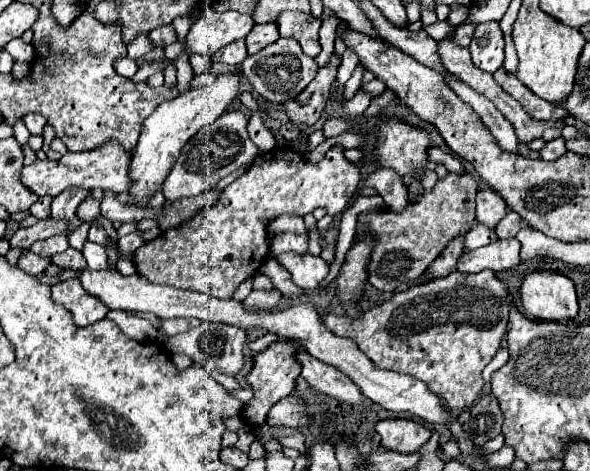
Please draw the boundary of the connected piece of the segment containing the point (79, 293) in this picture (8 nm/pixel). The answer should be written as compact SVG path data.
M69 278L65 282L51 286L51 292L53 292L53 302L65 306L73 314L75 326L95 324L97 320L103 320L109 312L109 308L101 302L101 298L85 294L77 278Z

